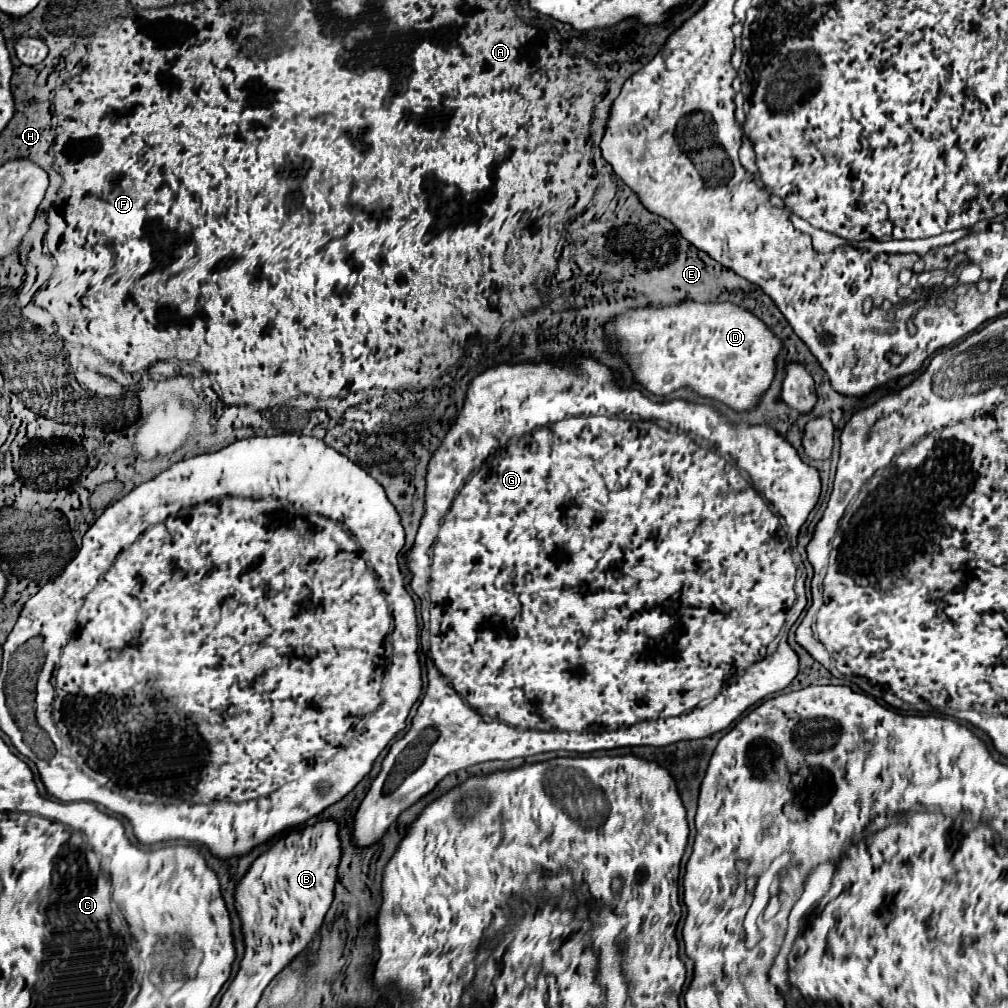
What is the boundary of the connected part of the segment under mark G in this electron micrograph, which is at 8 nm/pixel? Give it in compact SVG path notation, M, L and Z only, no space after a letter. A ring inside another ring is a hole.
M573 348L567 358L563 356L549 356L549 352L541 352L541 356L537 360L517 360L517 362L499 362L499 364L493 364L491 368L479 372L479 376L473 376L473 380L469 382L467 386L467 398L465 398L465 406L463 410L451 420L451 426L447 430L447 434L443 436L439 448L431 454L431 460L427 464L427 476L425 476L425 512L423 512L423 518L421 518L421 526L417 530L417 536L415 536L415 542L413 546L405 552L405 560L407 560L407 566L412 579L410 587L419 598L424 598L427 595L429 598L429 614L431 614L431 624L429 624L429 652L431 652L431 658L433 663L428 663L428 678L427 678L427 692L417 708L417 714L411 722L411 728L401 736L397 738L387 756L383 758L383 766L381 766L381 772L377 774L377 778L373 780L365 800L361 802L355 818L355 844L359 846L369 846L373 842L377 842L385 830L399 818L399 814L403 810L407 810L411 804L419 802L427 792L431 792L435 788L435 784L451 774L451 772L457 772L457 770L463 770L463 768L469 768L473 764L481 764L481 762L489 762L489 760L513 760L513 758L527 758L527 756L533 756L533 754L541 754L541 752L559 752L559 750L567 750L567 752L581 752L581 754L587 754L587 752L595 752L595 750L611 750L611 748L621 748L621 746L669 746L669 744L675 744L675 742L681 742L681 740L697 740L697 738L705 738L705 736L711 736L719 730L725 730L729 728L729 724L733 720L737 720L747 708L751 708L755 702L787 688L795 676L799 674L799 656L797 652L787 644L787 630L790 630L791 626L796 622L799 614L803 611L807 604L805 580L806 570L803 564L795 564L793 562L793 550L791 540L797 538L799 534L799 528L805 524L807 516L811 514L811 510L815 508L817 500L819 500L819 494L821 494L821 478L819 478L819 470L811 464L805 464L797 450L783 440L783 436L779 432L775 432L775 428L771 426L745 426L745 424L731 424L729 418L725 414L721 414L715 406L711 404L693 404L693 402L687 402L687 400L669 400L669 402L651 402L647 396L643 396L639 390L627 390L621 386L621 370L617 368L611 368L611 366L605 366L601 364L597 358L593 358L591 354L583 354L583 350L579 348ZM749 480L753 482L753 486L759 490L761 496L757 496L753 492L753 488L749 488ZM779 634L779 642L775 648L771 648L771 652L765 652L767 646L775 640L775 636ZM427 730L435 730L435 740L429 742L427 740Z

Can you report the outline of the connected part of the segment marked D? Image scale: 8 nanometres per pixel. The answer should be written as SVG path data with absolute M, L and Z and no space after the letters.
M685 302L671 308L637 308L619 318L605 330L609 336L617 336L621 352L629 354L637 382L657 396L667 396L677 388L689 386L701 396L719 400L733 410L751 410L775 376L775 356L781 350L781 340L759 318L735 304Z

